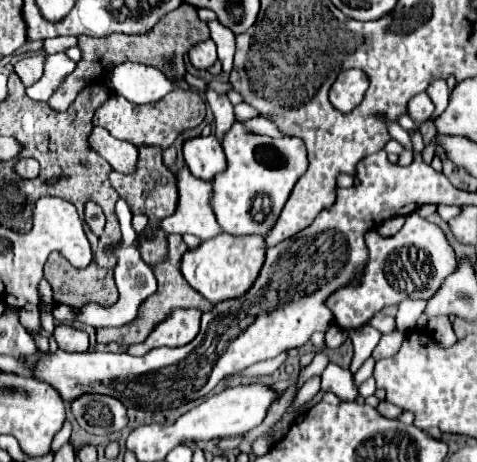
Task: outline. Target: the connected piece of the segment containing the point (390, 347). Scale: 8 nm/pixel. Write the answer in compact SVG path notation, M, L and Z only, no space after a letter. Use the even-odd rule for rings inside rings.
M397 328L393 332L389 332L389 334L383 334L377 348L375 348L375 352L373 352L373 358L381 360L381 358L389 358L389 356L397 354L403 338L405 338L405 334L401 334Z

